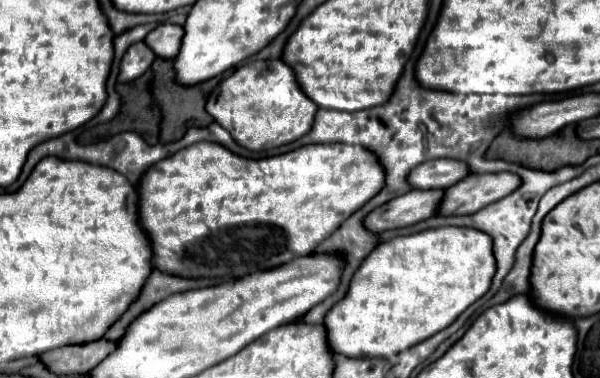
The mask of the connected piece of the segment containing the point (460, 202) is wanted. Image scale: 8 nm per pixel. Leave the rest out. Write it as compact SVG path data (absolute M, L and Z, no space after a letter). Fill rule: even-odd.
M509 172L501 174L469 174L455 186L447 188L439 208L437 216L461 216L461 214L473 214L479 208L485 208L491 202L501 200L503 196L511 194L519 186L519 178Z

